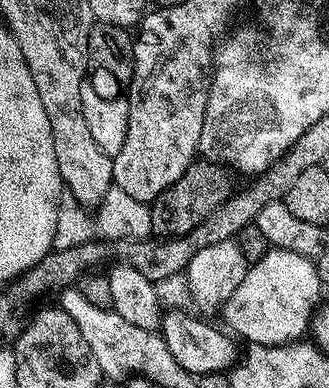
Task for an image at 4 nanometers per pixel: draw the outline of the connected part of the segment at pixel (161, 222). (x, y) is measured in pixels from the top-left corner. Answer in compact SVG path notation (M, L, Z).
M207 158L193 160L190 167L162 194L158 194L156 200L151 201L152 231L157 237L186 236L190 230L194 230L222 202L232 197L234 185L232 185L233 173L224 164Z

